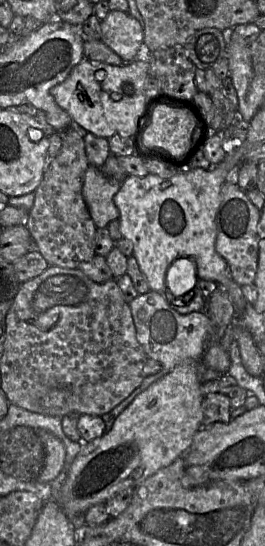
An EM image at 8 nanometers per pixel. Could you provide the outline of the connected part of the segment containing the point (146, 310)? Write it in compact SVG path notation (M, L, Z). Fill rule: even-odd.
M150 290L139 294L129 303L136 331L136 339L145 354L158 361L165 374L180 364L197 365L211 339L213 324L204 312L180 314L173 309L170 299L165 295Z

